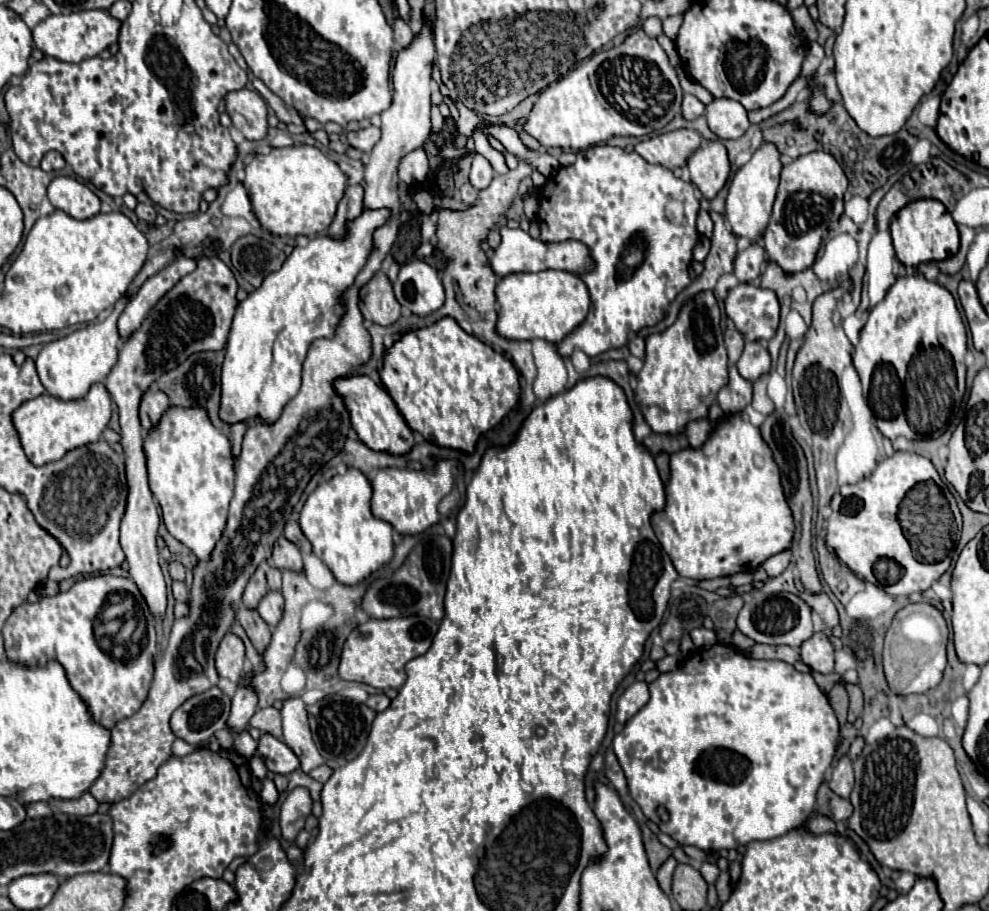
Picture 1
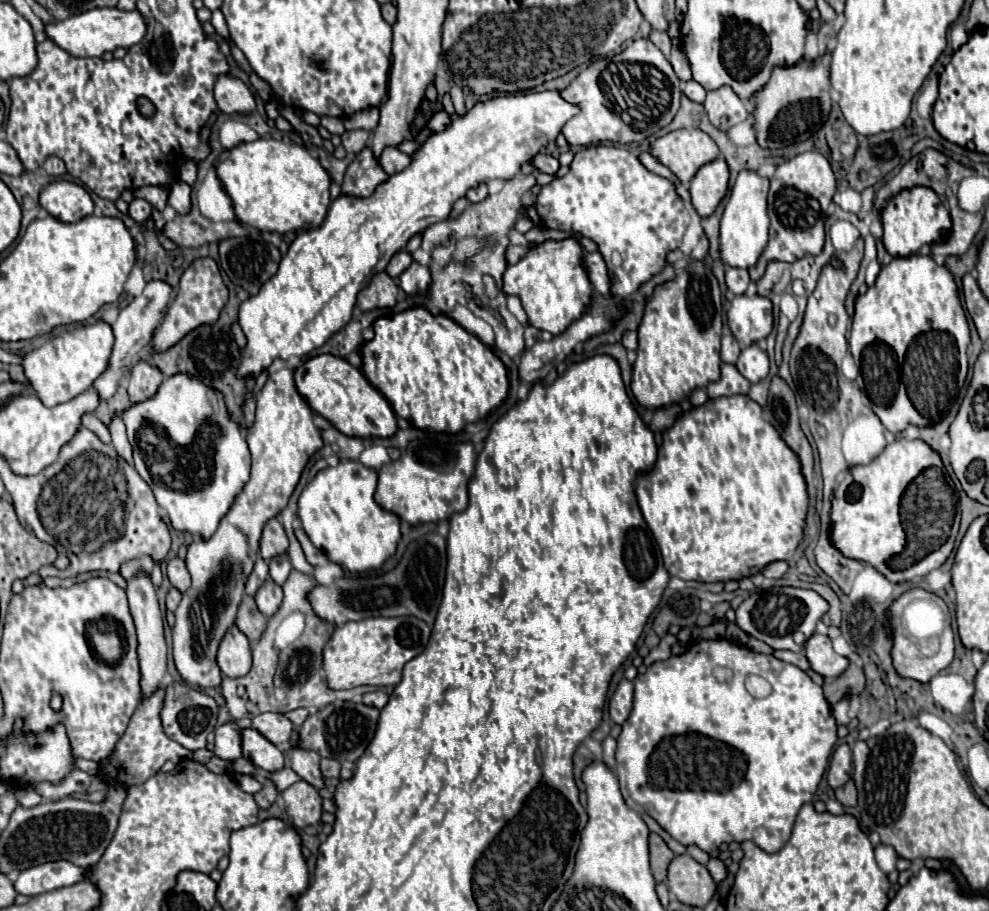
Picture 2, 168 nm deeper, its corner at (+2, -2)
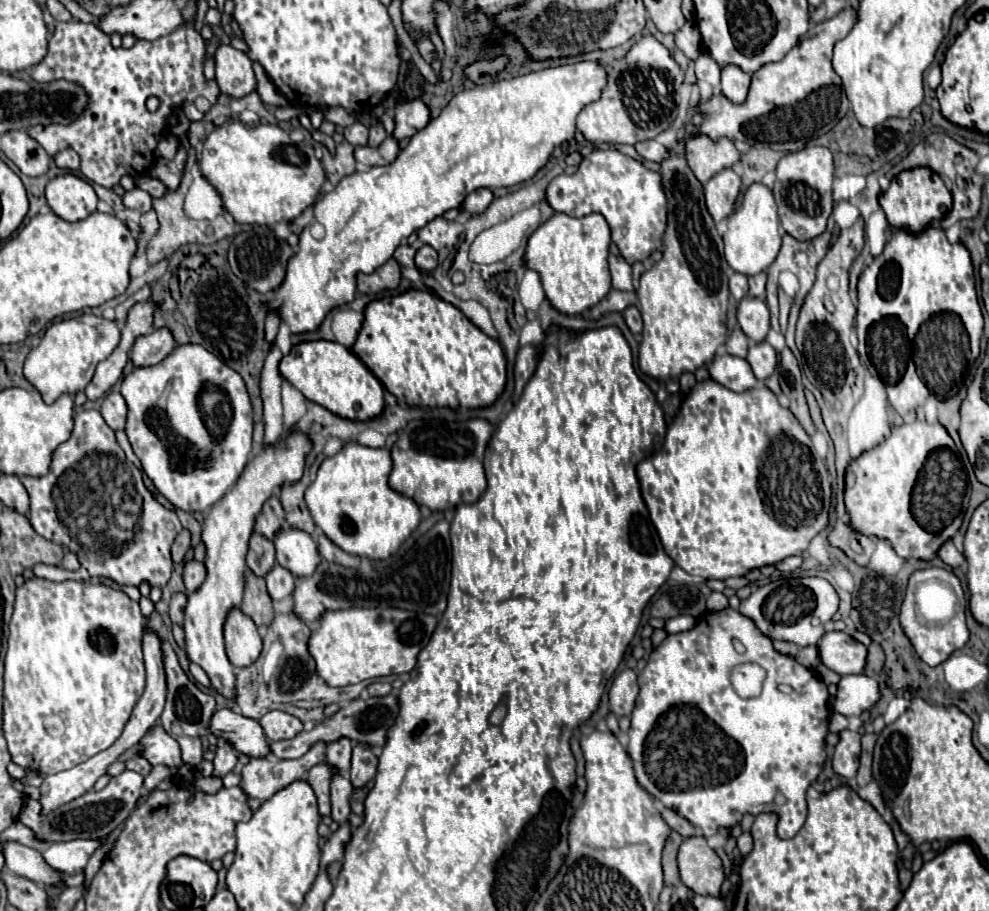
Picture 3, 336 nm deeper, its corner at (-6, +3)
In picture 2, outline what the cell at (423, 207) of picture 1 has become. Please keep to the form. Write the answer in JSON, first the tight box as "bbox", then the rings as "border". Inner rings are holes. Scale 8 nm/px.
{"bbox":[342,146,388,196],"border":[[[366,146],[350,162],[344,176],[342,192],[352,194],[352,196],[370,196],[378,184],[386,182],[386,178],[388,174],[380,168],[376,156],[372,156],[372,148]]]}

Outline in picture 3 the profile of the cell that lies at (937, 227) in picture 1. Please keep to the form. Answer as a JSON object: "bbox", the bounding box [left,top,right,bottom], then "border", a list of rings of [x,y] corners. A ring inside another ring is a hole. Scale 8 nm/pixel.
{"bbox":[880,167,952,235],"border":[[[916,167],[912,171],[902,171],[890,183],[890,189],[880,195],[880,207],[888,217],[888,223],[896,229],[906,229],[912,235],[918,235],[934,225],[934,221],[942,221],[952,209],[952,195],[942,183],[940,175],[928,171],[924,167]]]}

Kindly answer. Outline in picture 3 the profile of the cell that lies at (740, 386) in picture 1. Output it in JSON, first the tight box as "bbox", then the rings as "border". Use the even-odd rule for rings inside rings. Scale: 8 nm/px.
{"bbox":[708,355,758,391],"border":[[[716,355],[712,363],[708,363],[708,373],[714,381],[724,385],[730,391],[746,391],[758,385],[758,379],[752,375],[746,359],[734,355]]]}

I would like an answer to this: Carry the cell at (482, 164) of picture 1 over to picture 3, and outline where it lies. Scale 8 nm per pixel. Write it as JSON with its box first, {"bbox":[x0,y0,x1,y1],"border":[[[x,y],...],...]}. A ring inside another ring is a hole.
{"bbox":[462,189,494,213],"border":[[[478,189],[464,199],[462,209],[470,211],[470,213],[482,213],[492,203],[492,199],[494,199],[494,195],[490,189]]]}

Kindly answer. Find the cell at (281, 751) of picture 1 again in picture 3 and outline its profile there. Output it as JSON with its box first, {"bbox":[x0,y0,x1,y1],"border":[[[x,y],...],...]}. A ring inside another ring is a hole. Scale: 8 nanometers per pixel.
{"bbox":[210,709,270,757],"border":[[[218,709],[212,717],[210,729],[248,757],[266,757],[270,753],[270,745],[260,723],[230,709]]]}

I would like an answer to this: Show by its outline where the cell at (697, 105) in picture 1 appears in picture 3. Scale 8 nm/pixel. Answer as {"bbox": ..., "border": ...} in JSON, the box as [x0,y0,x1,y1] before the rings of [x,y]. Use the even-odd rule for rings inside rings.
{"bbox":[696,53,720,89],"border":[[[702,53],[702,55],[696,59],[696,79],[710,83],[714,89],[720,87],[720,67],[718,67],[718,63],[716,63],[710,55],[706,55],[706,53]]]}

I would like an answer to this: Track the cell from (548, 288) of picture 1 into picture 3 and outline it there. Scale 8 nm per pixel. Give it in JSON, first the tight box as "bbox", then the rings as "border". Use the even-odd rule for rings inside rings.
{"bbox":[524,213,610,315],"border":[[[556,213],[530,235],[524,265],[540,275],[546,299],[554,309],[566,315],[578,315],[600,303],[610,291],[608,247],[610,229],[602,215],[592,213],[576,219]]]}

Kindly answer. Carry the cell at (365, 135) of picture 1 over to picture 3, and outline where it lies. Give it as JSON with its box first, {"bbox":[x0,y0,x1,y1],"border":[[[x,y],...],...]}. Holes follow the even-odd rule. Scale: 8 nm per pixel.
{"bbox":[344,123,368,147],"border":[[[352,123],[344,129],[344,139],[354,147],[364,147],[368,143],[368,127],[362,123]]]}

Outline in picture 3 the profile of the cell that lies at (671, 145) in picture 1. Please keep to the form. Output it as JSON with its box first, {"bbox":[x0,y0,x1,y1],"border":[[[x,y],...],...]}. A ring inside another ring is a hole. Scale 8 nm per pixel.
{"bbox":[686,133,740,183],"border":[[[694,133],[686,141],[686,161],[696,179],[706,183],[718,171],[734,167],[740,161],[740,153],[726,137],[710,139],[704,133]]]}

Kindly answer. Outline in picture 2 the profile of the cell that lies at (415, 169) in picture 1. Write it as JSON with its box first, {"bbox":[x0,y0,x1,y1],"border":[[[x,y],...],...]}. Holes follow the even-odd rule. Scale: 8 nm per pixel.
{"bbox":[380,148,412,174],"border":[[[384,148],[384,152],[380,154],[380,166],[386,174],[402,172],[410,162],[412,162],[410,156],[400,152],[398,148]]]}

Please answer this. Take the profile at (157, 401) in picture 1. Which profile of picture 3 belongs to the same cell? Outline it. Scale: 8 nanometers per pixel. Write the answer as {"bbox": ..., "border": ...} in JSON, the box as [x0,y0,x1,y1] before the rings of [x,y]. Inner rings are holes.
{"bbox":[130,329,176,367],"border":[[[158,329],[158,331],[152,331],[152,333],[136,339],[136,343],[130,351],[130,359],[132,359],[134,367],[158,365],[160,361],[164,361],[164,357],[168,357],[174,351],[174,347],[176,347],[176,343],[174,343],[170,331]]]}

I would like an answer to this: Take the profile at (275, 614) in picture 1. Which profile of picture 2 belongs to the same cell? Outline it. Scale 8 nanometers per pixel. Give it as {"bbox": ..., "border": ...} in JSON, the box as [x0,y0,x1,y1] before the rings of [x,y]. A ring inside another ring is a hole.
{"bbox":[254,580,282,618],"border":[[[266,580],[266,582],[258,588],[254,600],[256,600],[260,612],[270,618],[270,616],[278,610],[278,606],[282,604],[282,588],[280,588],[274,580]]]}

